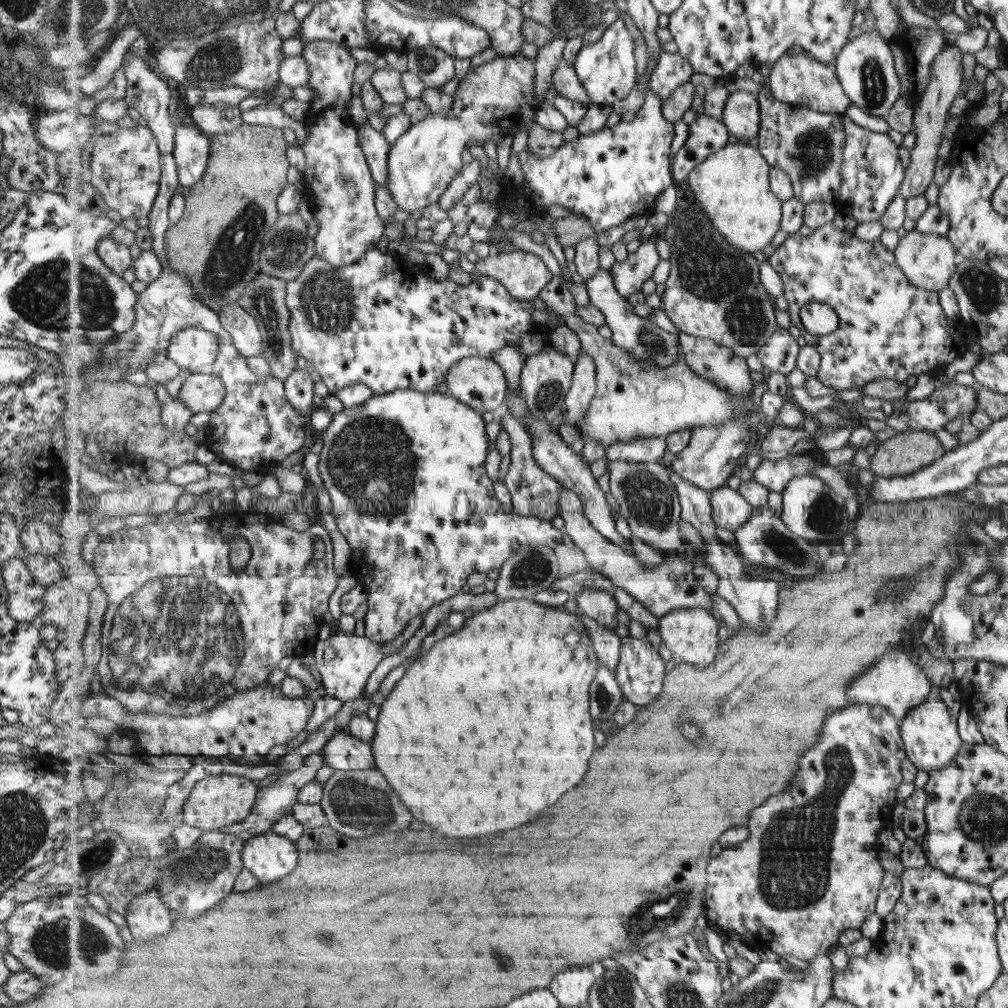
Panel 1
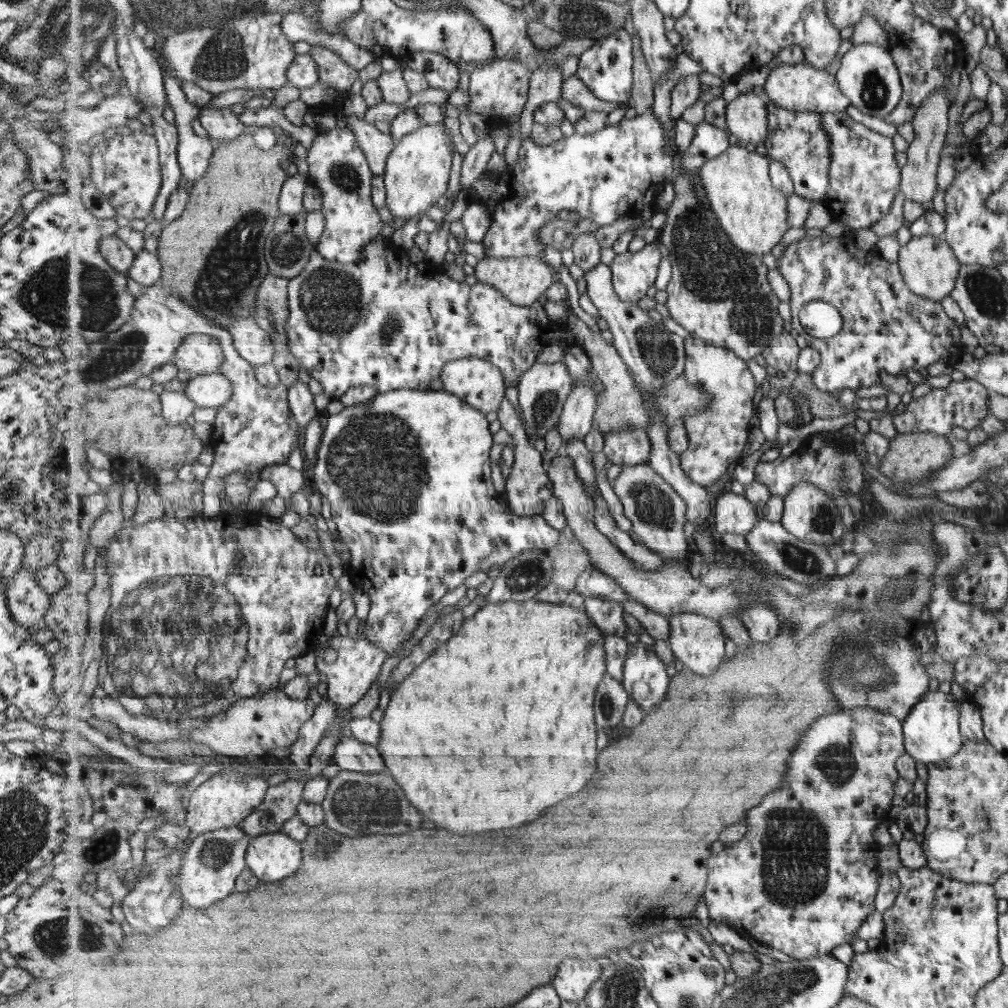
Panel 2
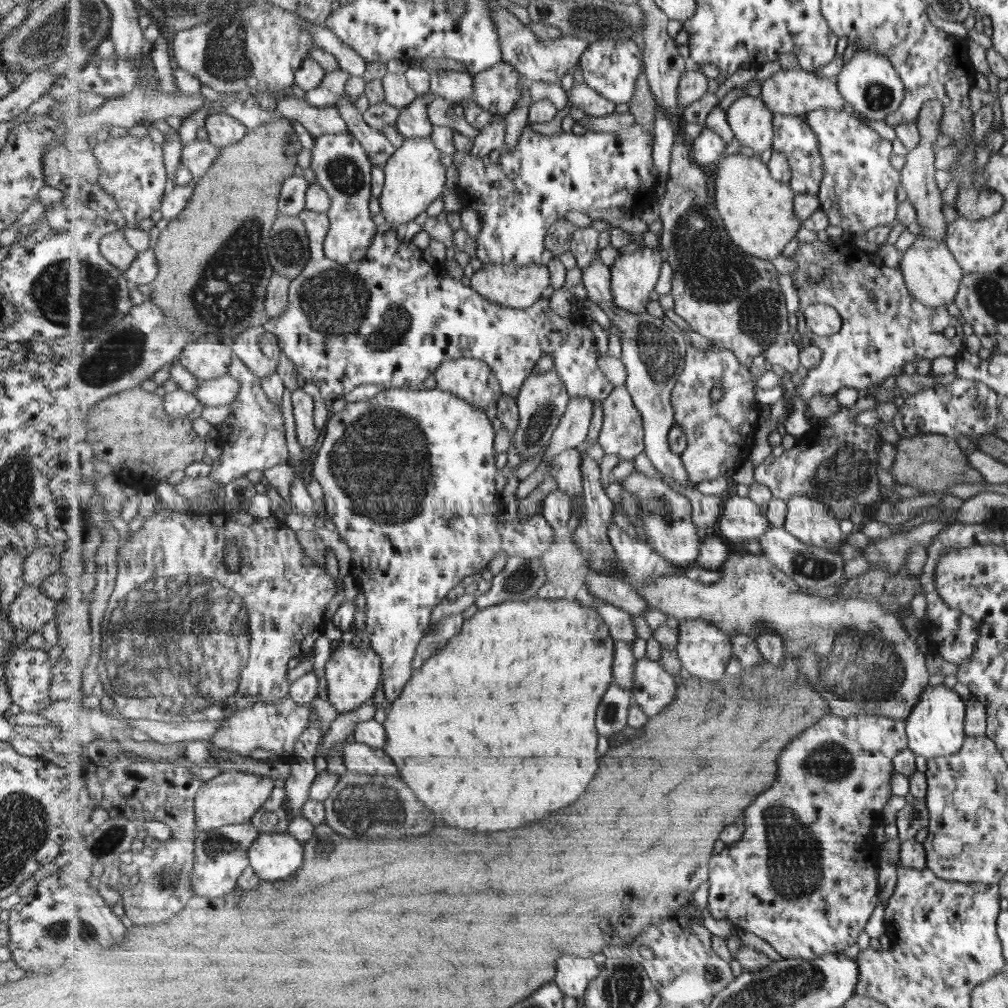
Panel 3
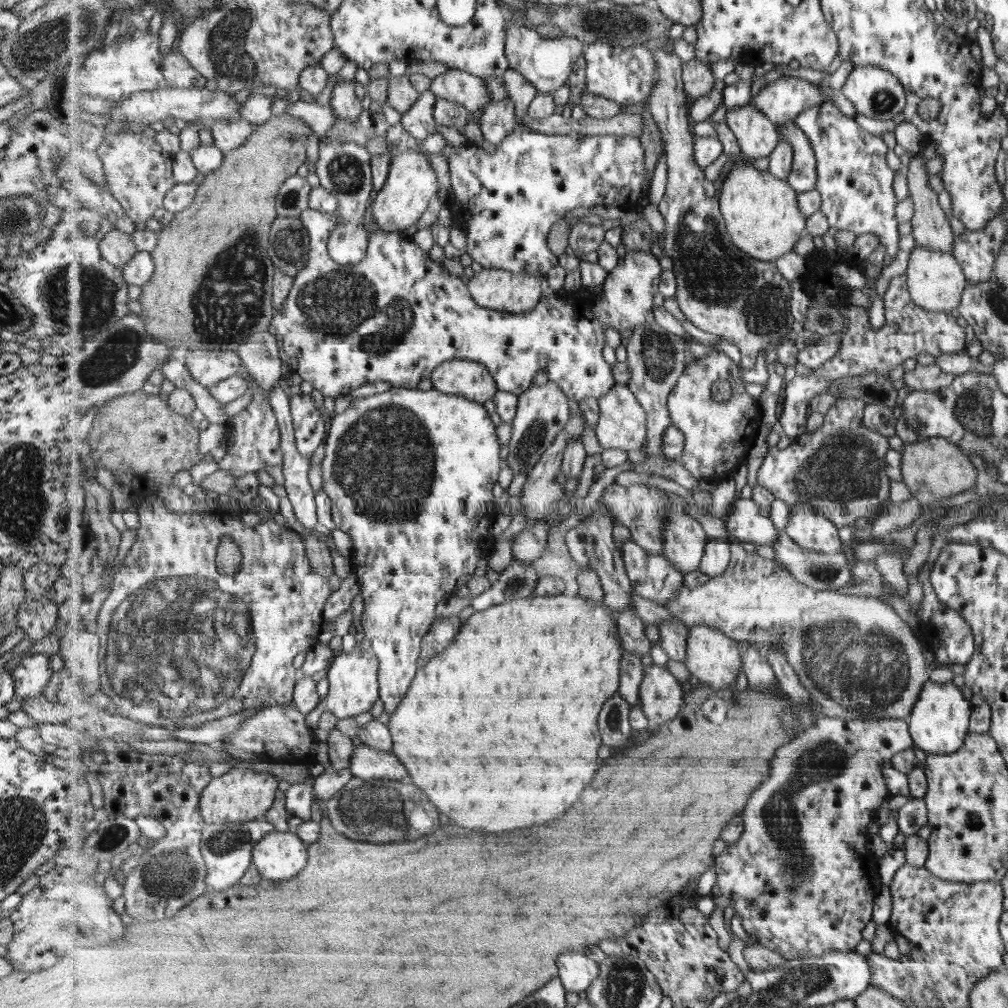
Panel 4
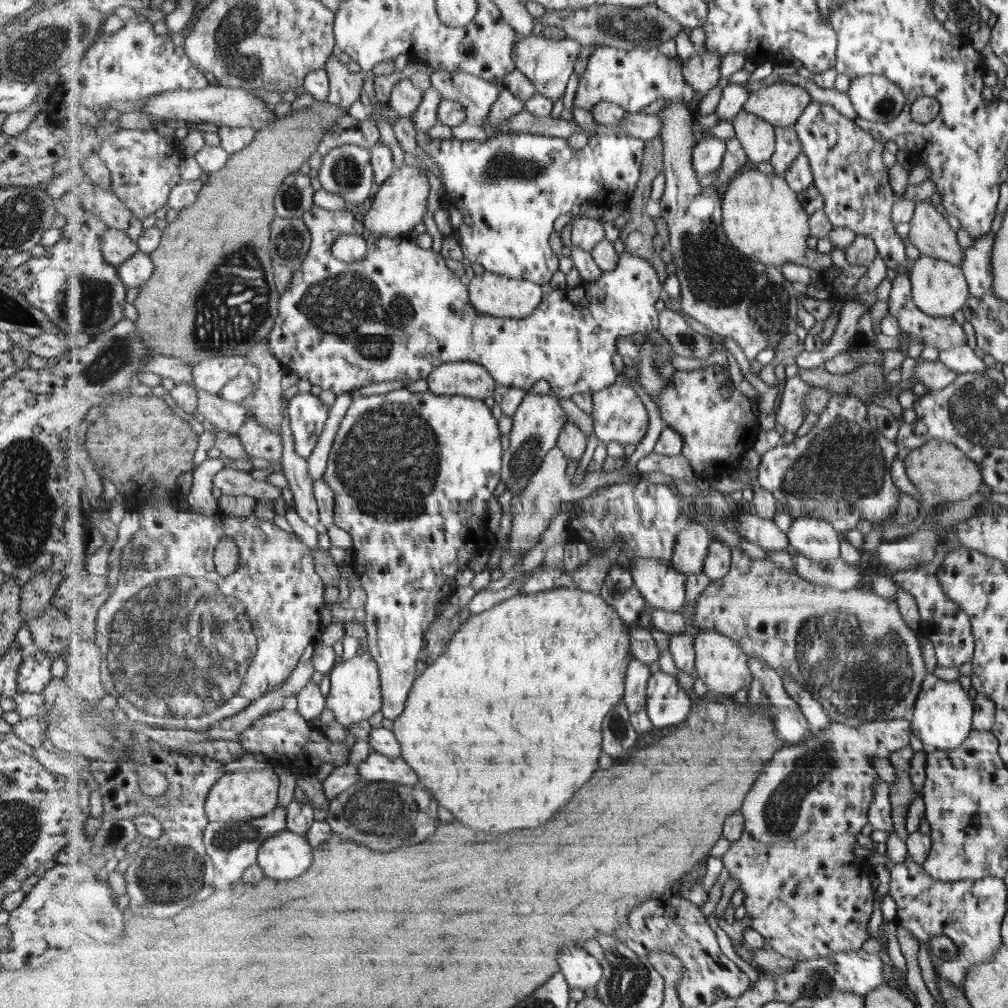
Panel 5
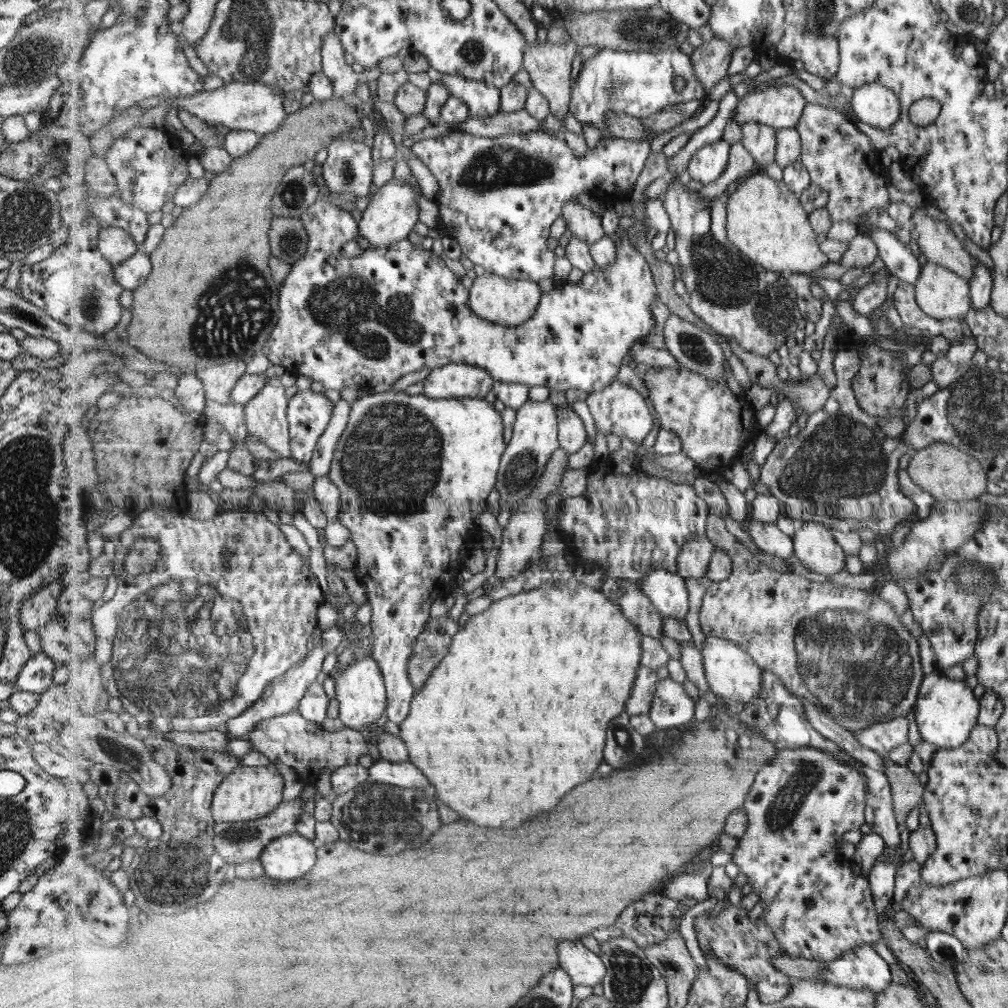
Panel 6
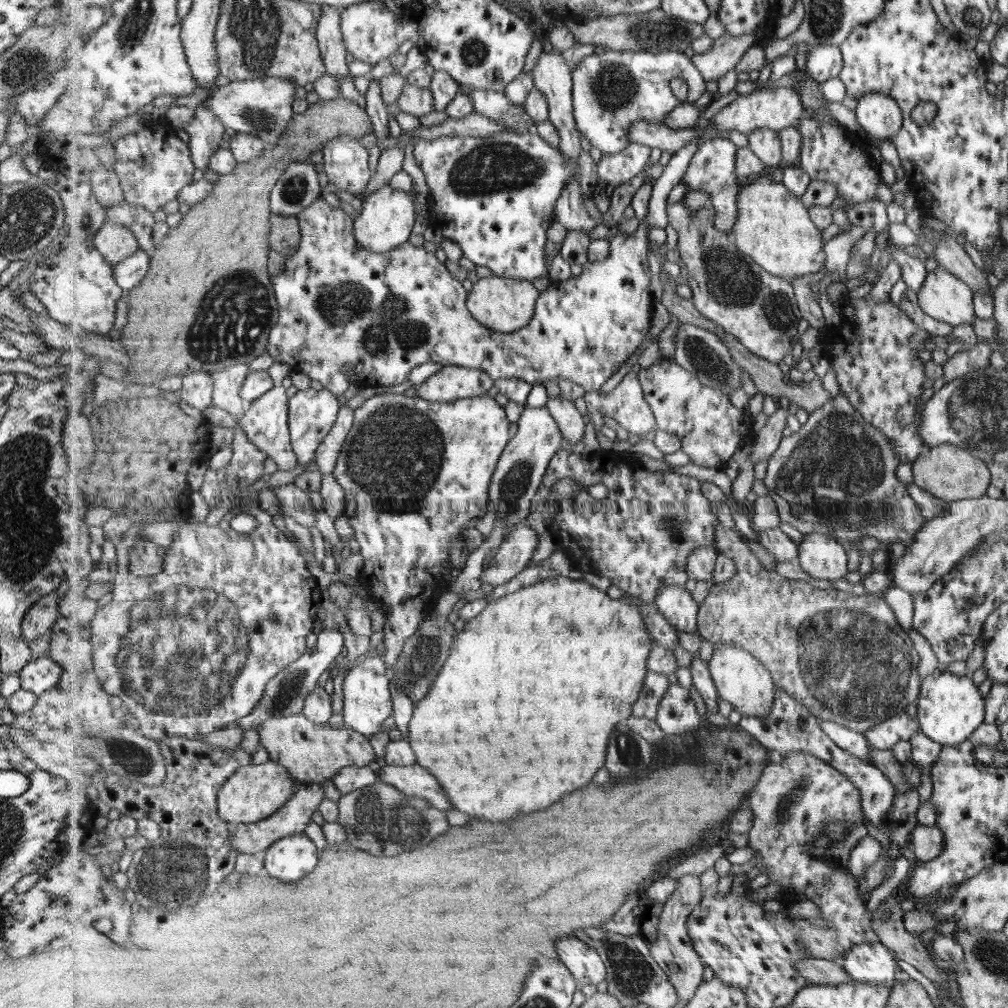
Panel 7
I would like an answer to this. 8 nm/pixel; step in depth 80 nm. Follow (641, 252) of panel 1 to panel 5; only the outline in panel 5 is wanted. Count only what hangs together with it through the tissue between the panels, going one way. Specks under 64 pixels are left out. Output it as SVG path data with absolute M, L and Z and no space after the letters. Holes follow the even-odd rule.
M314 204L302 218L277 216L272 222L270 248L272 260L293 270L294 277L289 288L280 297L280 316L277 318L276 326L268 336L269 348L271 354L280 360L286 371L294 373L301 379L307 379L312 385L321 387L323 391L329 390L335 395L345 394L345 392L356 393L357 390L370 384L393 380L402 381L406 387L417 382L417 380L426 381L431 373L443 364L470 361L487 368L498 386L521 388L529 392L539 380L545 380L549 383L551 390L559 397L571 398L573 394L579 394L579 392L593 394L619 382L619 376L617 376L617 370L613 364L613 354L617 353L617 346L615 345L619 336L630 338L632 334L637 333L648 335L660 326L660 314L655 308L657 300L661 299L664 291L660 272L650 260L643 256L633 255L626 249L620 255L617 268L612 271L604 271L599 280L585 281L579 288L559 288L545 293L541 305L529 318L523 318L523 320L495 318L495 316L484 315L476 310L471 304L468 286L463 284L459 280L459 276L447 268L445 259L440 253L434 252L432 249L425 250L409 238L370 235L367 238L368 253L365 258L359 261L345 262L333 256L332 246L339 236L358 236L365 230L364 222L359 222L354 213L353 210L347 208L338 211L325 210Z

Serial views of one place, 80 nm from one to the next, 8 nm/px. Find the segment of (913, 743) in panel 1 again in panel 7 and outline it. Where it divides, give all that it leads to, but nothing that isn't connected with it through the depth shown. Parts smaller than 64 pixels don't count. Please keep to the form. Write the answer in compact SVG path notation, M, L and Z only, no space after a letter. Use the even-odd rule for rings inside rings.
M940 667L920 680L919 695L916 698L916 721L918 730L927 738L942 746L953 746L964 742L984 722L984 698L971 677L951 675Z

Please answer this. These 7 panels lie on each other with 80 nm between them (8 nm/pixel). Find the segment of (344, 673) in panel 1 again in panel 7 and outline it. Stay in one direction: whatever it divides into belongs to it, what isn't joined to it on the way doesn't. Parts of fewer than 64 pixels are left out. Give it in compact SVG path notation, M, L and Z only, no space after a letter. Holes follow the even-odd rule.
M380 656L371 657L362 663L353 665L342 682L343 716L347 726L368 736L384 731L381 726L389 716L393 717L394 704L386 662Z

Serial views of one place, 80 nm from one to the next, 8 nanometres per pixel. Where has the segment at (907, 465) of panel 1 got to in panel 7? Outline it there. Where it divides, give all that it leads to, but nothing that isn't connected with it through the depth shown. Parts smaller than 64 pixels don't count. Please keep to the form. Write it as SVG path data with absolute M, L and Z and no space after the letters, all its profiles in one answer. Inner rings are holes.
M952 445L931 447L929 452L919 455L912 462L912 482L935 498L945 501L976 499L986 494L985 488L991 482L991 473L979 457Z

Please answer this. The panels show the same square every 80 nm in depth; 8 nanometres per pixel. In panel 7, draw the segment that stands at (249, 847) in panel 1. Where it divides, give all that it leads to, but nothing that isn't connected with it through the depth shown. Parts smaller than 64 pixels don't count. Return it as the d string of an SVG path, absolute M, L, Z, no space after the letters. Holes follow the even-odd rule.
M295 834L278 840L261 857L267 874L285 882L297 882L320 864L321 852L307 835Z

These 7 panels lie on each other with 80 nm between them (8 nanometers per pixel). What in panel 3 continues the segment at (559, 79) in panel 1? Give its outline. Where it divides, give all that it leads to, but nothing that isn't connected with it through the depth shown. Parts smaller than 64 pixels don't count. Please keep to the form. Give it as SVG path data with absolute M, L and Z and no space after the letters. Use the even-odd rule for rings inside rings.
M585 81L572 85L569 93L572 105L589 116L602 117L615 113L615 104L593 90Z

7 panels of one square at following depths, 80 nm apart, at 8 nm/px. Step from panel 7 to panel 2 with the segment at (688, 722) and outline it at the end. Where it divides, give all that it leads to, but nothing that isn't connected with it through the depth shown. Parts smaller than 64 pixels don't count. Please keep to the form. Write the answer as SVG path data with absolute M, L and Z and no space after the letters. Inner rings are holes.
M640 641L630 645L622 683L631 699L636 700L646 712L653 711L664 702L671 682L672 678L667 674L665 662L656 656L653 650L649 650Z

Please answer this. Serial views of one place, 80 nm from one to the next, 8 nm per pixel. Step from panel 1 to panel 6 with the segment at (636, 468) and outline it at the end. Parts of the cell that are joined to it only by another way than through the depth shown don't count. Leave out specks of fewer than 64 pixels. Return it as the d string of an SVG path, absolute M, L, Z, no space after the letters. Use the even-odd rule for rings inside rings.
M695 535L683 548L679 558L679 572L683 579L703 578L708 574L716 547L706 535Z

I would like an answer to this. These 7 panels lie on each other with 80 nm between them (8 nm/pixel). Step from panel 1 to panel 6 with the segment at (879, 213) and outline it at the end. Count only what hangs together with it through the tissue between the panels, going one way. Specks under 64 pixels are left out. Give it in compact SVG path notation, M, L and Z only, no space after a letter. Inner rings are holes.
M808 104L796 129L802 138L801 162L808 168L812 182L829 192L827 207L833 223L846 220L857 224L871 210L890 206L889 183L884 167L877 159L879 151L855 122L835 108ZM871 227L868 232L878 246L880 258L888 270L900 281L914 284L920 266L913 252L903 244L895 232L885 228Z

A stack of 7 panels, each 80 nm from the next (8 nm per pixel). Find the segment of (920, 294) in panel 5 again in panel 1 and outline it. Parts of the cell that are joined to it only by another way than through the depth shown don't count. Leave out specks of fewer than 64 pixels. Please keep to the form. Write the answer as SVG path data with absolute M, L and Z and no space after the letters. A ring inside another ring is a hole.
M915 229L907 232L899 240L895 253L898 265L903 269L913 286L936 293L948 284L952 272L956 270L958 261L956 249L947 237L929 233L923 234Z

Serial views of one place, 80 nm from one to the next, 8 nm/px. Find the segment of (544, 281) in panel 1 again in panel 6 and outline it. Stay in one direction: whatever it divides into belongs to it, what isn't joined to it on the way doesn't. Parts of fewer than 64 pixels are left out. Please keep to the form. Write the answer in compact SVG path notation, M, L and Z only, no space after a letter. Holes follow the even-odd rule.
M485 272L473 280L470 288L469 306L477 316L503 328L517 328L528 323L536 315L543 293L539 284L530 280L519 280Z

